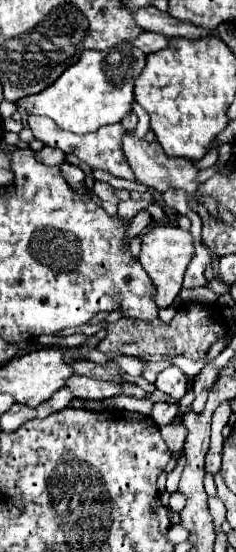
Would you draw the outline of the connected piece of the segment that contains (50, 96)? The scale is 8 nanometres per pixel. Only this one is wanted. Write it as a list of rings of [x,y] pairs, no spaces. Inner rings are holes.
[[[129,42],[113,46],[111,50],[103,50],[103,52],[89,50],[89,52],[83,52],[77,64],[69,66],[49,88],[45,88],[45,92],[39,92],[37,96],[27,96],[17,104],[31,114],[49,116],[63,130],[69,130],[75,134],[95,132],[99,126],[115,124],[131,114],[133,110],[131,104],[135,100],[133,84],[143,68],[145,68],[145,54],[139,48],[131,46]],[[109,56],[119,56],[121,62],[109,62]]]

